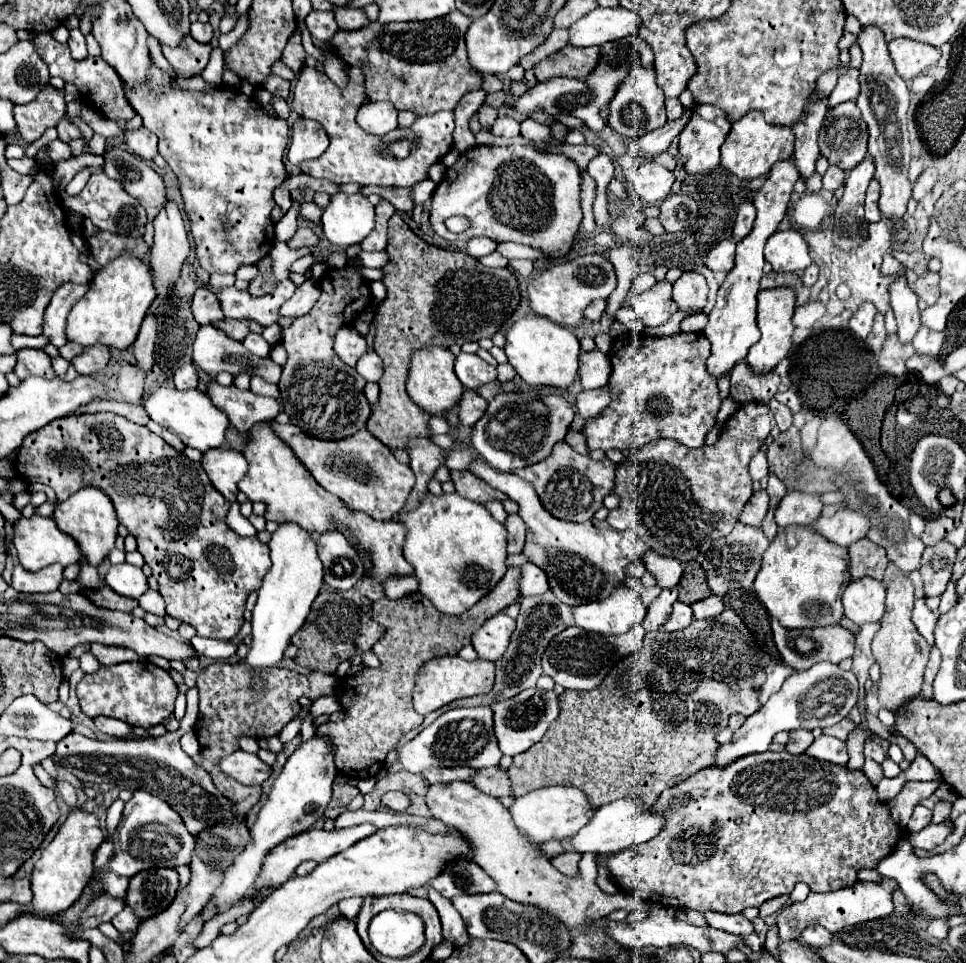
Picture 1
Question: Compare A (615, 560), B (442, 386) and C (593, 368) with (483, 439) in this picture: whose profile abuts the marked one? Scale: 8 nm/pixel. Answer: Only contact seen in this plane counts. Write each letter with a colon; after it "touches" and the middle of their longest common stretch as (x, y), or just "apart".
A: touches (487, 460)
B: apart
C: apart

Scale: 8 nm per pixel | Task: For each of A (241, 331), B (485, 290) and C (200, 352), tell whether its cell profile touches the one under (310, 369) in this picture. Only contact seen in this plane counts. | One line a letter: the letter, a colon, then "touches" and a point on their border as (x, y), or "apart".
A: apart
B: touches (369, 417)
C: touches (280, 375)

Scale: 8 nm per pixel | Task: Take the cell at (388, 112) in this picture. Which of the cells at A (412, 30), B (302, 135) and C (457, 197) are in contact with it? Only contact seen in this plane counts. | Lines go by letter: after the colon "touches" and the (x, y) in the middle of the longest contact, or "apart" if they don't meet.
A: touches (389, 101)
B: apart
C: apart

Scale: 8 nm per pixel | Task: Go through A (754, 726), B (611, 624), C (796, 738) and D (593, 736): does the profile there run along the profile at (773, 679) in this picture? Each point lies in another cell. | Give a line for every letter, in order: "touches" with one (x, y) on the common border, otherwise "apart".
A: touches (777, 690)
B: apart
C: apart
D: touches (759, 688)

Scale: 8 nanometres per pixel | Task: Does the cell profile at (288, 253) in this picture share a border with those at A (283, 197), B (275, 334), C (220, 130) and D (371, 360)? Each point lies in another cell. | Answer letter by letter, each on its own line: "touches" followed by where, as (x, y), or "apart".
A: apart
B: apart
C: touches (272, 247)
D: apart

